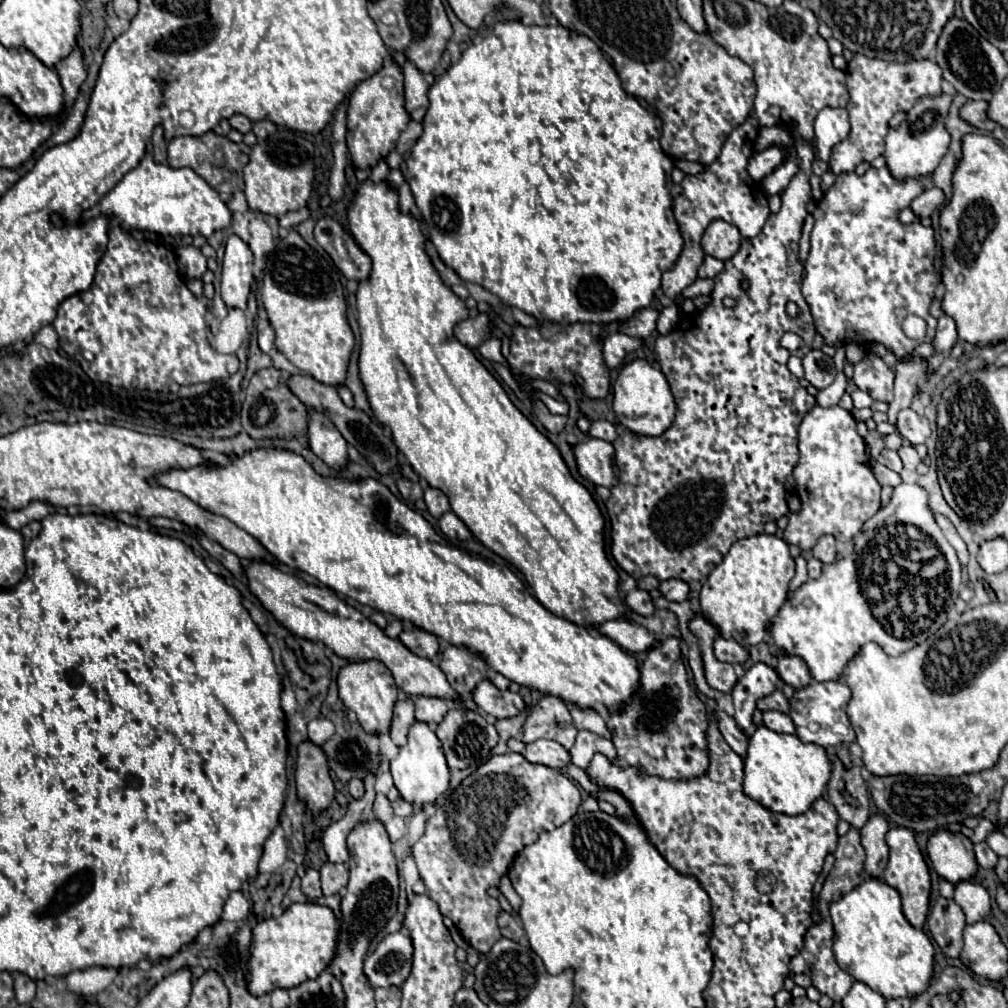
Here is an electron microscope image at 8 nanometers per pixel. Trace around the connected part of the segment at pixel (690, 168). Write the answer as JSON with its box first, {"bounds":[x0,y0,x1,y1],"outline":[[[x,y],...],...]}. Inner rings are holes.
{"bounds":[675,160,705,175],"outline":[[[678,160],[675,165],[688,175],[696,175],[705,168],[705,166],[701,163],[689,162],[687,160]]]}

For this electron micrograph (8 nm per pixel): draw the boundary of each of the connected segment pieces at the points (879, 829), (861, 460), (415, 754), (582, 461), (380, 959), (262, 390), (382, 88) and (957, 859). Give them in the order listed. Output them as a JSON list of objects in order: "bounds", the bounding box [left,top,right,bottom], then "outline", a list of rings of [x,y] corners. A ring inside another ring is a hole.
[{"bounds":[861,812,889,878],"outline":[[[881,812],[873,814],[867,820],[867,824],[861,828],[861,844],[867,852],[865,870],[875,878],[881,878],[887,866],[887,858],[889,858],[889,848],[885,842],[887,832],[889,832],[889,822]]]},{"bounds":[783,406,881,550],"outline":[[[815,406],[803,418],[799,426],[799,464],[793,470],[803,510],[801,514],[789,514],[783,536],[787,544],[811,550],[823,534],[833,534],[839,542],[849,542],[879,510],[881,486],[867,466],[869,458],[865,454],[865,444],[855,426],[857,422],[851,412],[839,406]]]},{"bounds":[391,720,449,806],"outline":[[[419,720],[411,724],[407,734],[407,746],[401,746],[397,758],[391,760],[391,776],[401,798],[419,806],[433,804],[439,798],[439,794],[443,794],[449,788],[449,768],[445,762],[441,740],[437,740],[437,734],[429,724]]]},{"bounds":[573,438,617,488],"outline":[[[587,438],[573,446],[579,474],[595,486],[611,488],[617,484],[617,470],[613,468],[615,450],[611,442],[599,438]]]},{"bounds":[363,932,413,988],"outline":[[[401,932],[385,936],[375,952],[367,954],[363,962],[363,972],[371,988],[401,986],[411,972],[411,956],[413,946],[409,936]]]},{"bounds":[241,368,307,438],"outline":[[[265,368],[259,370],[247,388],[247,396],[241,410],[241,424],[245,432],[251,438],[277,438],[277,436],[293,436],[293,434],[305,434],[307,430],[307,406],[301,404],[295,394],[287,388],[287,378],[291,374],[277,368]]]},{"bounds":[347,58,409,168],"outline":[[[387,58],[383,68],[371,78],[359,82],[349,98],[347,108],[347,148],[355,168],[371,168],[395,148],[399,134],[407,128],[409,114],[403,108],[403,72],[401,66]]]},{"bounds":[927,830,977,884],"outline":[[[937,830],[927,842],[927,854],[935,872],[953,884],[969,880],[977,872],[973,844],[961,832]]]}]

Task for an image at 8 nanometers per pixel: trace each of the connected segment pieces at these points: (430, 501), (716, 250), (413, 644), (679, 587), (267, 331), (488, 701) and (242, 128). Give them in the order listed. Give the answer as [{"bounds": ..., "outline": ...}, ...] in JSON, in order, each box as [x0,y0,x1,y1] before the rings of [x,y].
[{"bounds":[425,488,451,518],"outline":[[[427,488],[425,490],[425,504],[427,504],[427,510],[429,510],[429,514],[433,518],[439,518],[441,514],[451,510],[447,496],[441,490],[437,490],[437,488]]]},{"bounds":[701,220,741,260],"outline":[[[713,220],[701,238],[703,252],[717,260],[729,260],[739,250],[739,244],[741,232],[725,220]]]},{"bounds":[399,628,439,660],"outline":[[[411,628],[411,630],[403,630],[399,634],[399,640],[417,656],[429,658],[433,660],[439,652],[439,638],[427,630],[421,628]]]},{"bounds":[659,580,689,602],"outline":[[[665,580],[659,584],[659,592],[669,600],[669,602],[683,602],[687,600],[689,586],[683,580]]]},{"bounds":[257,318,275,352],"outline":[[[257,318],[257,332],[259,332],[259,348],[263,352],[269,352],[275,342],[275,332],[267,318]]]},{"bounds":[473,682,525,718],"outline":[[[481,682],[473,692],[473,700],[481,710],[495,718],[513,718],[525,712],[525,702],[521,694],[515,694],[511,690],[501,692],[491,682]]]},{"bounds":[229,114,251,134],"outline":[[[241,114],[231,116],[231,118],[229,118],[229,124],[231,124],[231,128],[239,130],[241,134],[247,134],[247,132],[251,130],[251,120],[249,120],[249,118],[245,118],[245,116],[241,116]]]}]

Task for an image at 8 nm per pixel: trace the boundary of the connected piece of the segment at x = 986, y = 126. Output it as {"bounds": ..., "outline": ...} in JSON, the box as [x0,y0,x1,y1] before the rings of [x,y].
{"bounds":[961,100,997,130],"outline":[[[967,100],[965,104],[963,104],[963,108],[961,108],[961,118],[963,120],[967,120],[971,126],[975,126],[975,128],[979,128],[979,130],[993,130],[997,124],[987,116],[987,108],[989,108],[989,104],[987,102],[973,102],[973,100]]]}

